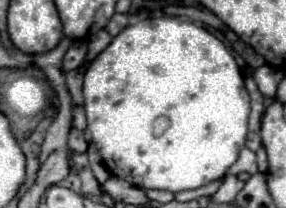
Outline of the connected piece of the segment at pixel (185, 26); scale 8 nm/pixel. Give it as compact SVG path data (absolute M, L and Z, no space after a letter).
M154 16L154 18L144 18L138 20L132 26L126 26L116 38L112 38L110 46L102 50L92 64L88 66L84 74L84 108L86 108L86 118L88 118L88 134L90 140L96 144L106 168L118 176L126 178L128 182L134 182L134 186L140 188L154 188L154 190L170 190L170 192L182 192L182 190L196 190L200 186L206 186L212 180L222 178L228 168L238 160L240 150L244 148L246 134L248 134L248 114L250 114L250 98L244 86L244 76L232 58L232 54L226 50L226 46L208 30L202 26L196 26L188 18L182 16Z

